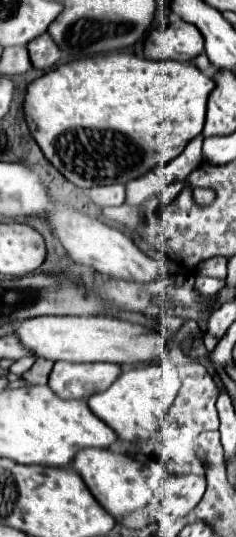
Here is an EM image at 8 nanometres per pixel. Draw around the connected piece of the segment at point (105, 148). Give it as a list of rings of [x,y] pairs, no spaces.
[[[107,53],[79,59],[45,73],[27,85],[23,113],[31,137],[57,171],[77,187],[127,183],[149,169],[177,157],[185,145],[203,131],[207,97],[213,81],[191,63],[151,61],[131,53]]]

